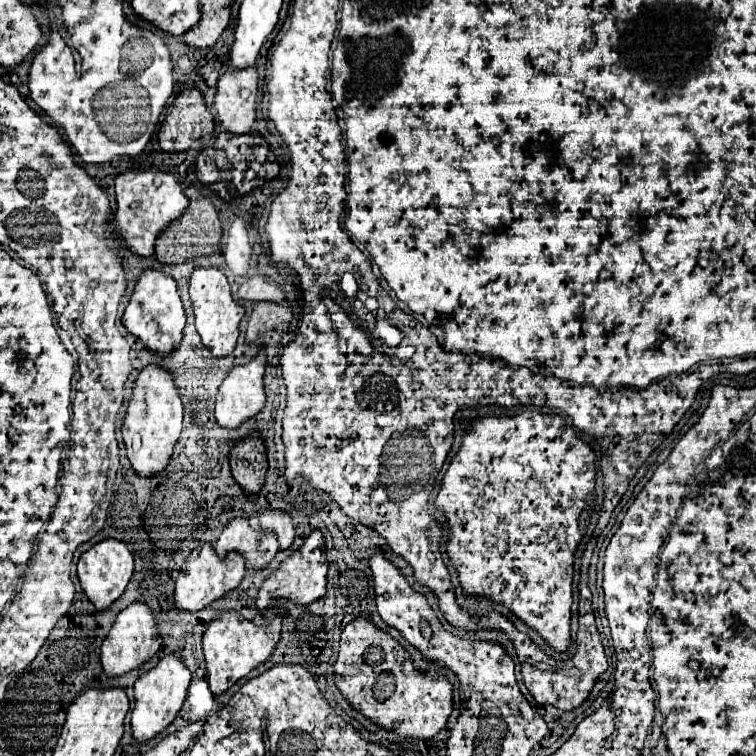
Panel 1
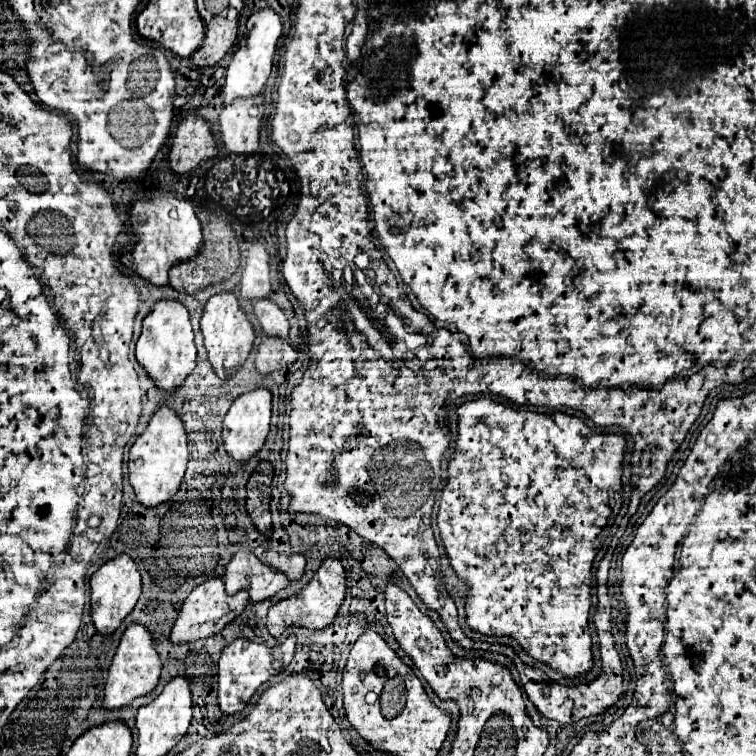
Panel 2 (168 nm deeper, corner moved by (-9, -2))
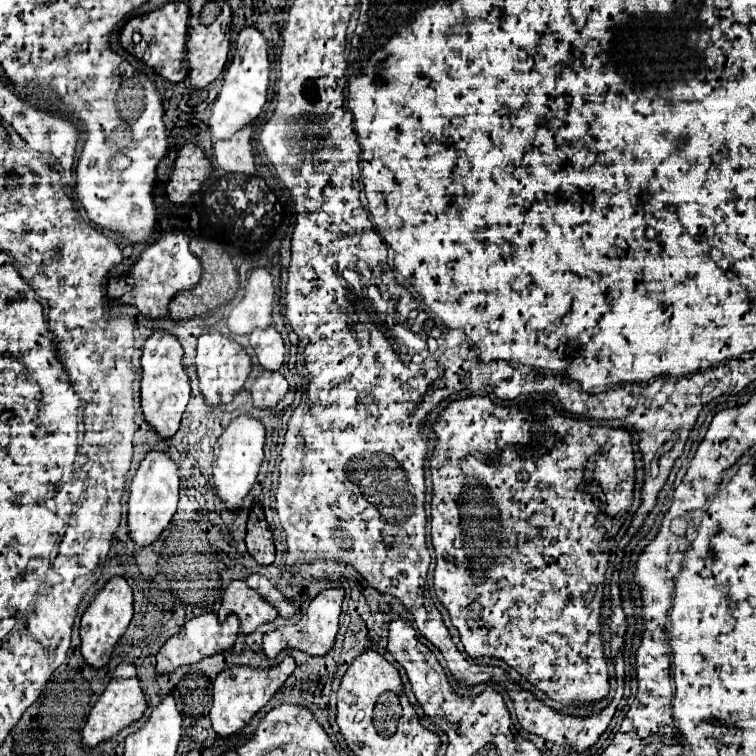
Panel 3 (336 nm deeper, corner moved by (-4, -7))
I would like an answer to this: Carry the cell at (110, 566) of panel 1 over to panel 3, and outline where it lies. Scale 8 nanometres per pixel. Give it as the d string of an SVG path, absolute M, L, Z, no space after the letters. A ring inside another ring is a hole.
M114 577L106 583L106 587L96 595L94 603L86 609L80 623L80 653L88 667L100 669L108 663L108 657L120 637L126 633L132 619L132 589L122 577Z

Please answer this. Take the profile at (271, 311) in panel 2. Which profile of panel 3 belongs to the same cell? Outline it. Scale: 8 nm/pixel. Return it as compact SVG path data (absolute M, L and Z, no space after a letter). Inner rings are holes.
M274 327L256 329L250 335L250 347L256 351L258 363L264 371L278 371L284 363L284 341Z

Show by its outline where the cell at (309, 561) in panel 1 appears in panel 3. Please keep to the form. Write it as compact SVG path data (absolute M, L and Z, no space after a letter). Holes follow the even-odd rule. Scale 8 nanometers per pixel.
M326 589L322 591L302 615L302 619L294 627L282 627L264 635L264 653L268 659L274 659L284 649L298 649L308 655L328 655L334 647L334 639L338 633L338 615L344 599L344 589Z

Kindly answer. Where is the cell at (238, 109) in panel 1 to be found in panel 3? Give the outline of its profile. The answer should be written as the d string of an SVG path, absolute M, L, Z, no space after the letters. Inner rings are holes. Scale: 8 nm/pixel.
M252 125L240 129L236 137L226 141L214 141L214 159L220 169L226 173L238 173L252 177L257 171L254 151L250 145Z

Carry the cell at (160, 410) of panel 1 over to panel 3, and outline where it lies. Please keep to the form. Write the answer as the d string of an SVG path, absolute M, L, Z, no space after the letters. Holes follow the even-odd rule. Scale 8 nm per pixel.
M150 451L132 479L128 497L128 535L138 547L152 545L172 521L178 505L178 485L180 477L176 463L166 453Z

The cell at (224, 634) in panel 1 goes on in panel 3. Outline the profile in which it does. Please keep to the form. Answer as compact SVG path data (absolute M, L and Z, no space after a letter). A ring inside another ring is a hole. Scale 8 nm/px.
M288 655L280 665L272 669L252 669L252 667L230 667L222 671L214 681L214 703L210 709L210 721L212 729L218 733L218 737L232 737L240 729L244 729L250 719L274 697L278 689L286 683L286 679L296 669L294 659Z

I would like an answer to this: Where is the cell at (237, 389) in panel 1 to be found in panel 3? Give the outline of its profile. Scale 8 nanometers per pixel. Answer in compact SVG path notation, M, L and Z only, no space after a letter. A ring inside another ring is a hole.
M236 417L228 429L220 435L216 447L214 447L214 453L216 453L216 461L214 461L214 473L212 473L212 479L214 479L214 489L216 489L216 495L222 499L224 503L224 509L226 511L240 511L242 509L242 503L244 503L244 497L250 493L252 485L256 483L256 475L258 475L258 469L260 469L260 463L264 459L264 425L254 419L254 417Z

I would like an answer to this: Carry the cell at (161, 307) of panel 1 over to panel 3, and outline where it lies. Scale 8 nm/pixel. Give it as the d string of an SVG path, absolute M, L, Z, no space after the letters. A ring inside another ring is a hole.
M154 331L152 337L148 337L142 353L142 413L146 423L158 433L160 439L170 439L180 427L182 413L190 399L190 381L182 365L184 351L180 349L180 343L174 335Z

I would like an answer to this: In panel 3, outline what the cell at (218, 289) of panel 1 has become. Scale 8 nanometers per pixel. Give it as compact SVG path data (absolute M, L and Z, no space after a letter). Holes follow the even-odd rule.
M218 331L204 333L198 339L194 365L196 365L196 375L198 375L198 381L200 381L200 393L210 407L230 403L234 399L234 395L238 391L242 391L244 381L248 379L250 367L252 367L246 351L238 343L234 343L230 337L220 335Z

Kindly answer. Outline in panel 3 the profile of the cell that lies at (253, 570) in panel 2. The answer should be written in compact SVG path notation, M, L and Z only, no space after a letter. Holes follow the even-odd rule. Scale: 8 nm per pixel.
M232 581L222 597L222 607L218 611L218 621L224 621L228 615L238 615L240 633L250 635L258 631L260 625L274 621L278 611L266 603L256 591L252 591L244 581Z

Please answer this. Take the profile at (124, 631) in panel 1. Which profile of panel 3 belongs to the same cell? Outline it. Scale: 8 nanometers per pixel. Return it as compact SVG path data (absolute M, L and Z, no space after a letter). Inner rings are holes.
M132 663L118 665L112 673L112 681L108 683L106 691L100 695L100 699L96 701L96 705L90 711L90 717L82 731L82 745L86 749L94 749L98 743L112 739L120 729L138 721L144 715L144 711L146 711L146 699L140 689L140 679L136 677L136 667Z

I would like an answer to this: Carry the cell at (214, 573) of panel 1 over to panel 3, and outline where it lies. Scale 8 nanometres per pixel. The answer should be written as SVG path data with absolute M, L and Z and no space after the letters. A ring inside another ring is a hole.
M204 613L200 617L194 617L184 627L180 627L180 631L174 637L170 637L162 645L162 649L158 651L158 655L156 655L156 659L158 659L156 675L170 675L178 667L192 665L192 663L198 663L206 657L230 651L236 643L236 637L238 637L238 617L236 615L230 615L224 623L220 623L214 613Z

